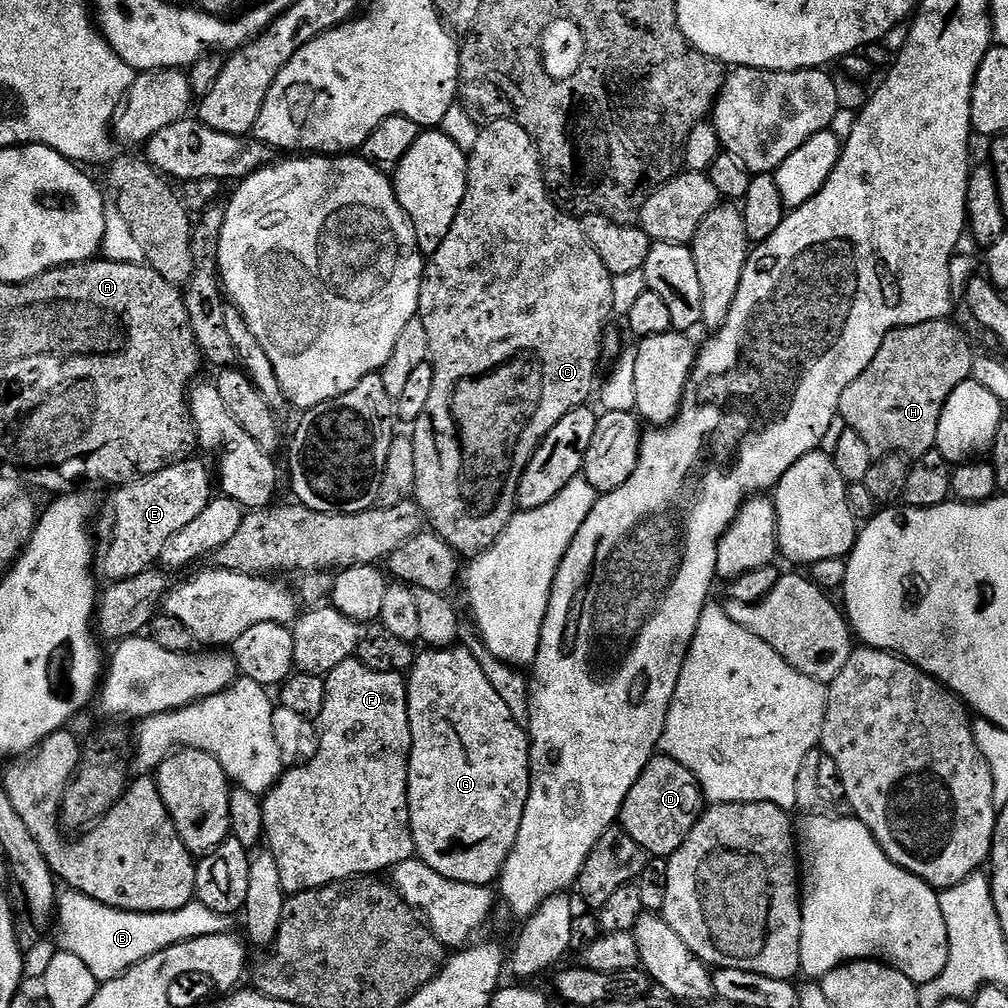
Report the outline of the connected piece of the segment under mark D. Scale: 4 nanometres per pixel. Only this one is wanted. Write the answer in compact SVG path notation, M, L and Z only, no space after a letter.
M657 754L652 761L638 774L638 782L630 786L630 794L626 794L626 802L622 802L619 827L624 829L642 850L652 858L667 858L675 854L678 846L694 830L700 813L705 807L704 794L700 783L678 762L669 756Z

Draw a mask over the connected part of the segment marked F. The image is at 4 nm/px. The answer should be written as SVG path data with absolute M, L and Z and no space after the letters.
M353 658L334 666L334 670L330 670L324 677L324 685L326 686L326 700L322 702L322 714L315 721L318 733L316 753L304 764L289 767L262 800L263 839L266 841L267 851L274 854L274 862L278 862L278 879L285 894L314 890L332 884L336 880L351 880L353 876L384 874L396 865L416 856L408 809L408 759L412 749L412 735L408 717L408 686L405 677L398 672L382 674L378 670L370 670L370 666L362 666L360 660Z

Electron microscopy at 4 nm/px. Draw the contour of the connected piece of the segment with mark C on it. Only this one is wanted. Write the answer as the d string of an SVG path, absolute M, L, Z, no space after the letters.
M509 118L507 120L494 120L485 123L478 134L478 142L474 142L474 150L467 153L468 158L468 185L466 186L466 194L462 198L462 206L458 210L458 214L454 218L454 226L450 226L450 234L446 234L446 238L442 238L442 246L438 246L438 250L433 256L427 257L424 265L424 281L420 287L420 310L418 319L422 322L422 326L426 326L426 338L430 338L430 350L428 351L428 359L434 370L434 390L430 390L430 398L426 401L426 410L422 410L422 414L416 419L415 424L411 425L410 435L414 442L414 478L416 479L416 490L414 493L415 503L420 505L420 511L430 523L431 531L440 536L446 543L450 545L461 557L475 558L480 556L490 546L494 546L494 542L498 542L500 536L505 535L508 530L508 523L514 518L517 511L516 491L518 490L518 482L522 478L522 474L526 470L526 466L530 462L530 458L536 453L536 447L546 438L546 434L550 434L550 430L554 430L554 426L566 414L570 414L570 410L575 408L583 408L589 403L588 395L593 395L596 380L596 362L602 358L602 345L604 343L604 333L608 325L608 319L613 319L612 310L612 275L610 270L606 270L606 265L602 262L602 258L598 258L598 250L594 250L594 246L590 246L590 242L584 233L583 223L575 215L569 214L554 199L548 182L544 178L544 165L540 162L540 152L536 148L536 143L530 138L527 130L516 123L515 120Z

